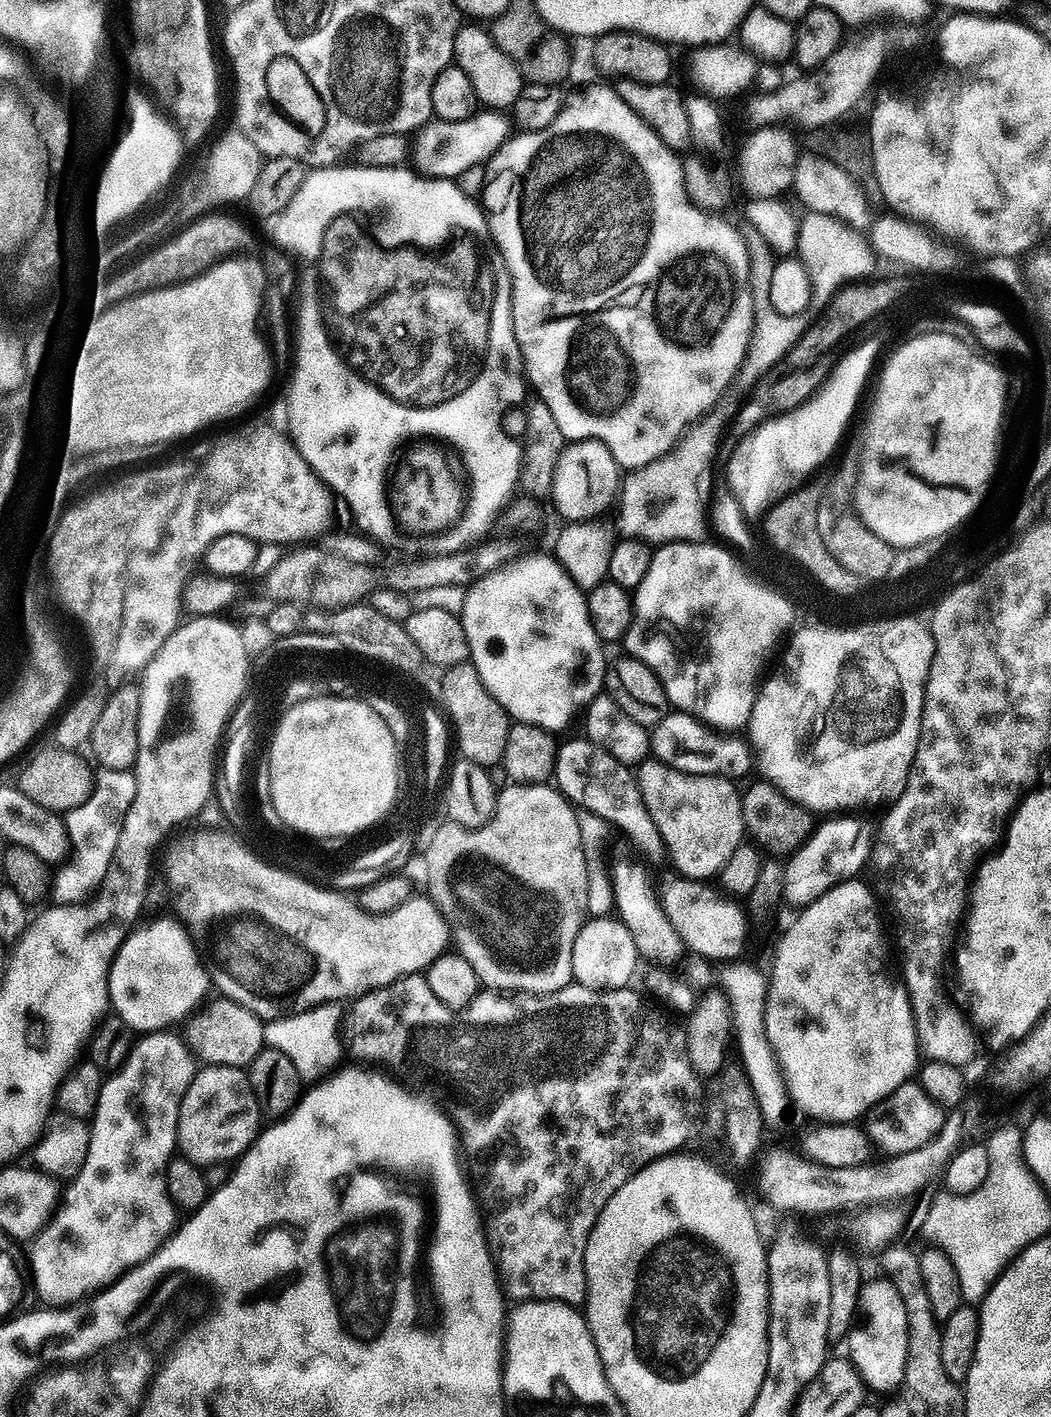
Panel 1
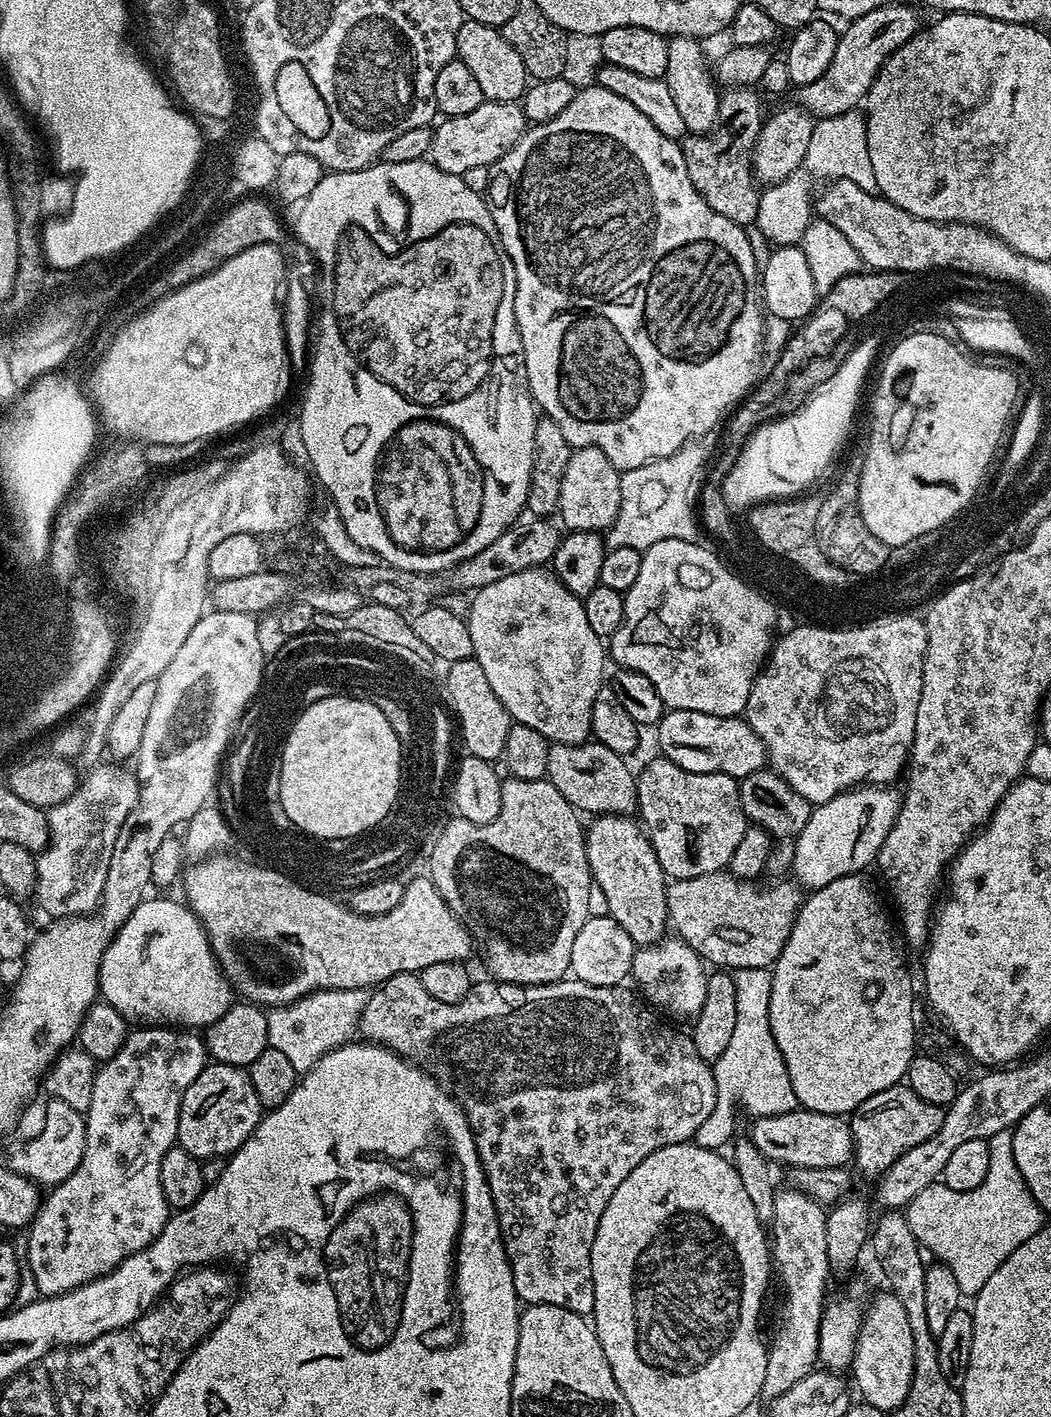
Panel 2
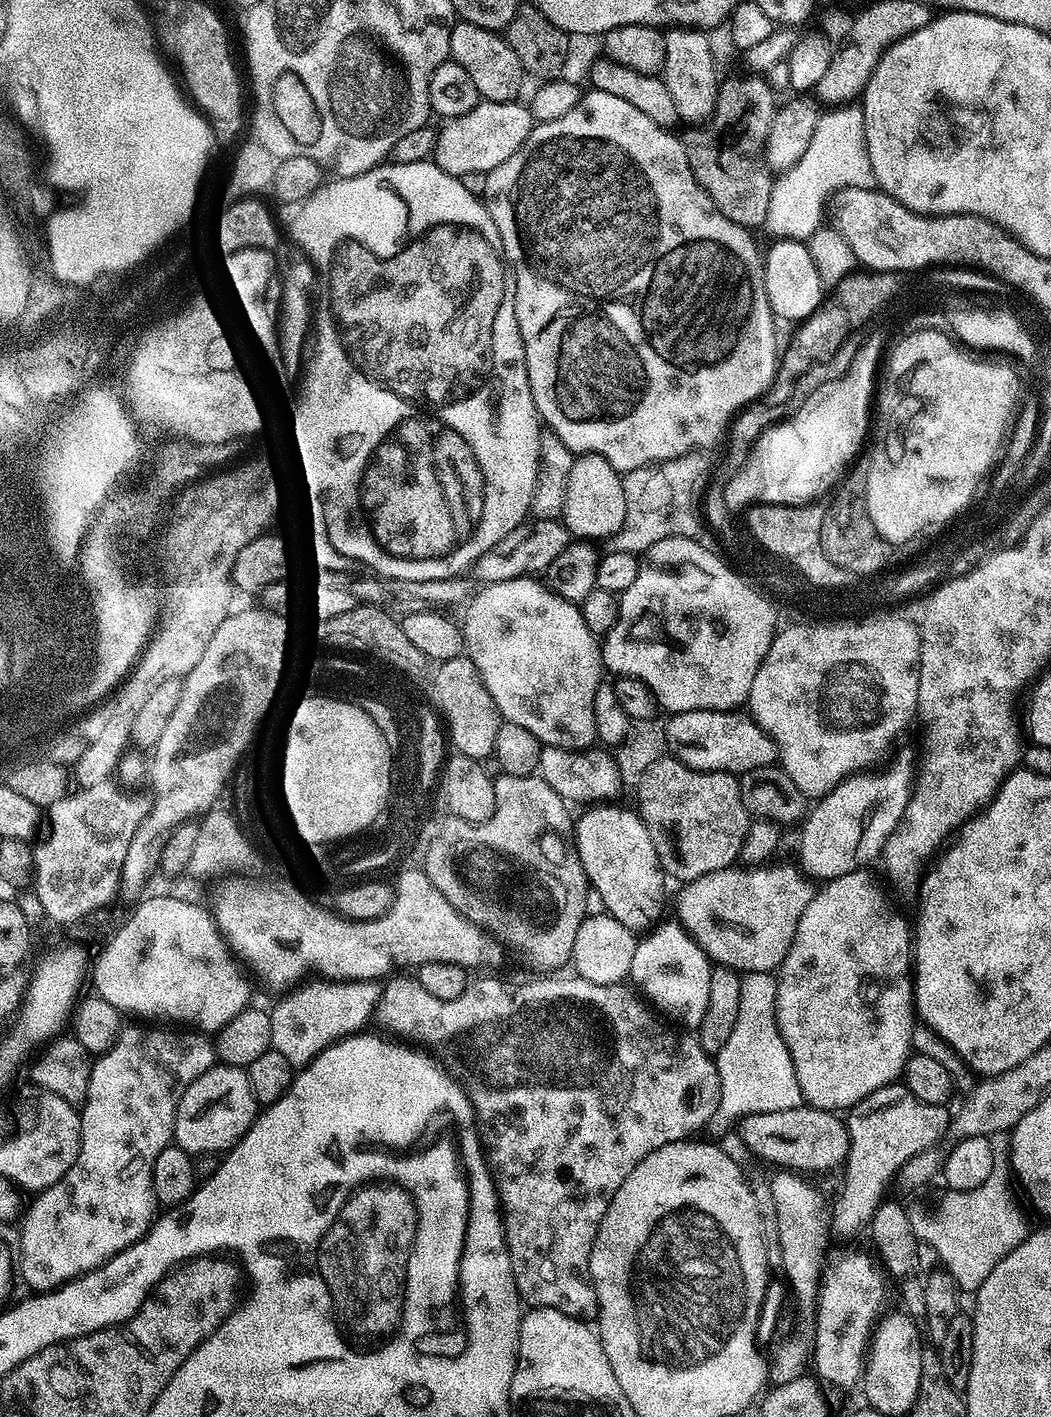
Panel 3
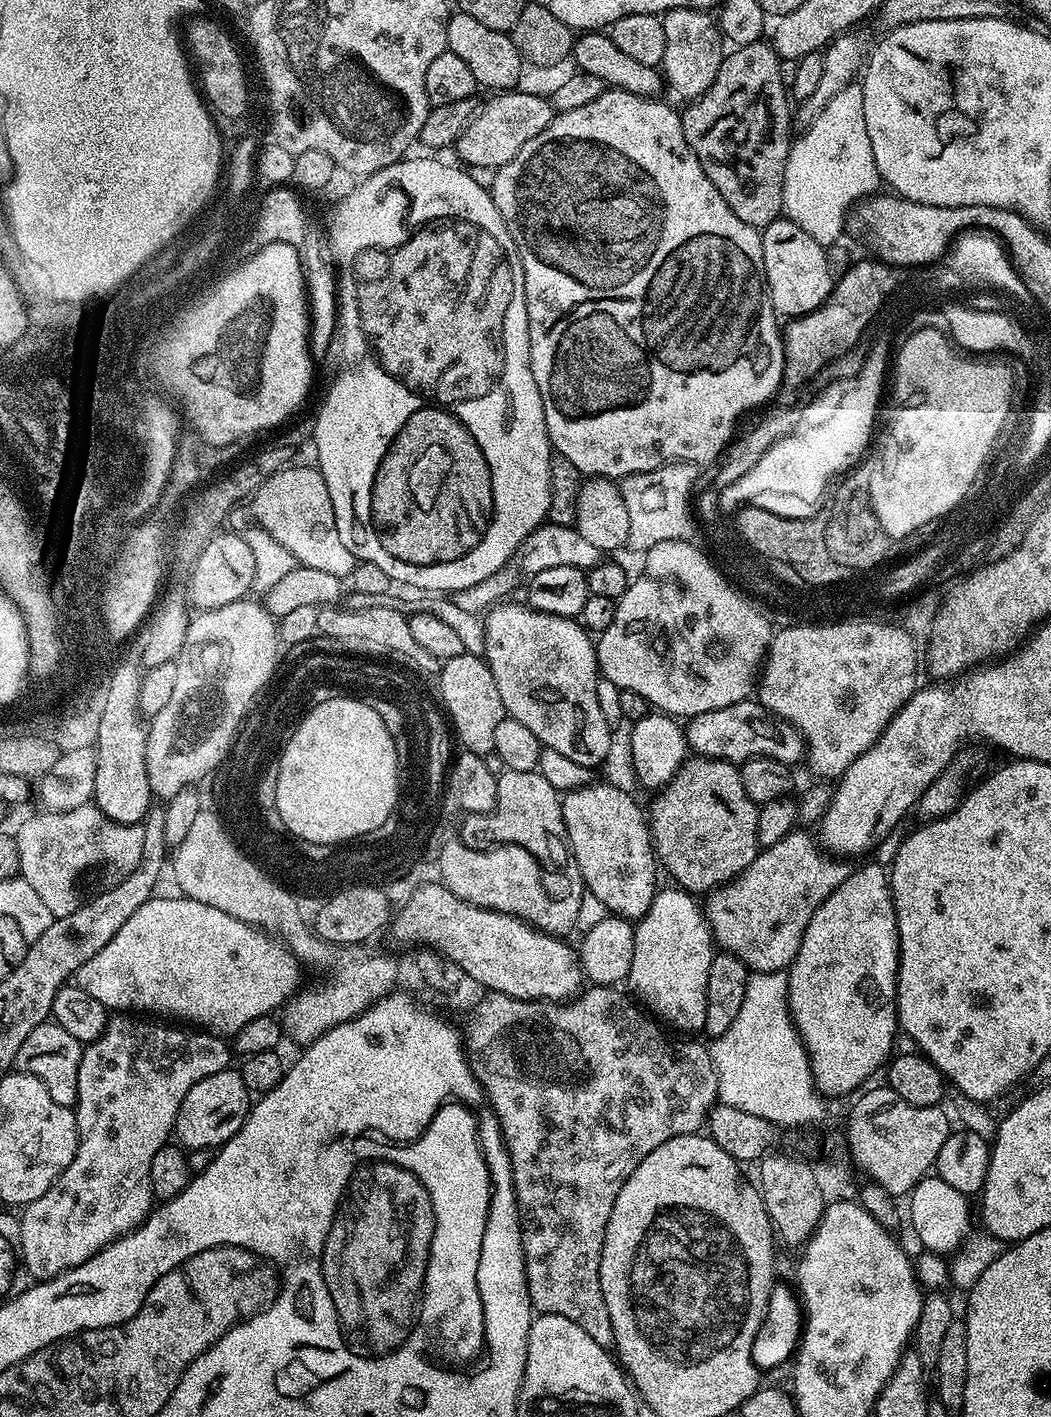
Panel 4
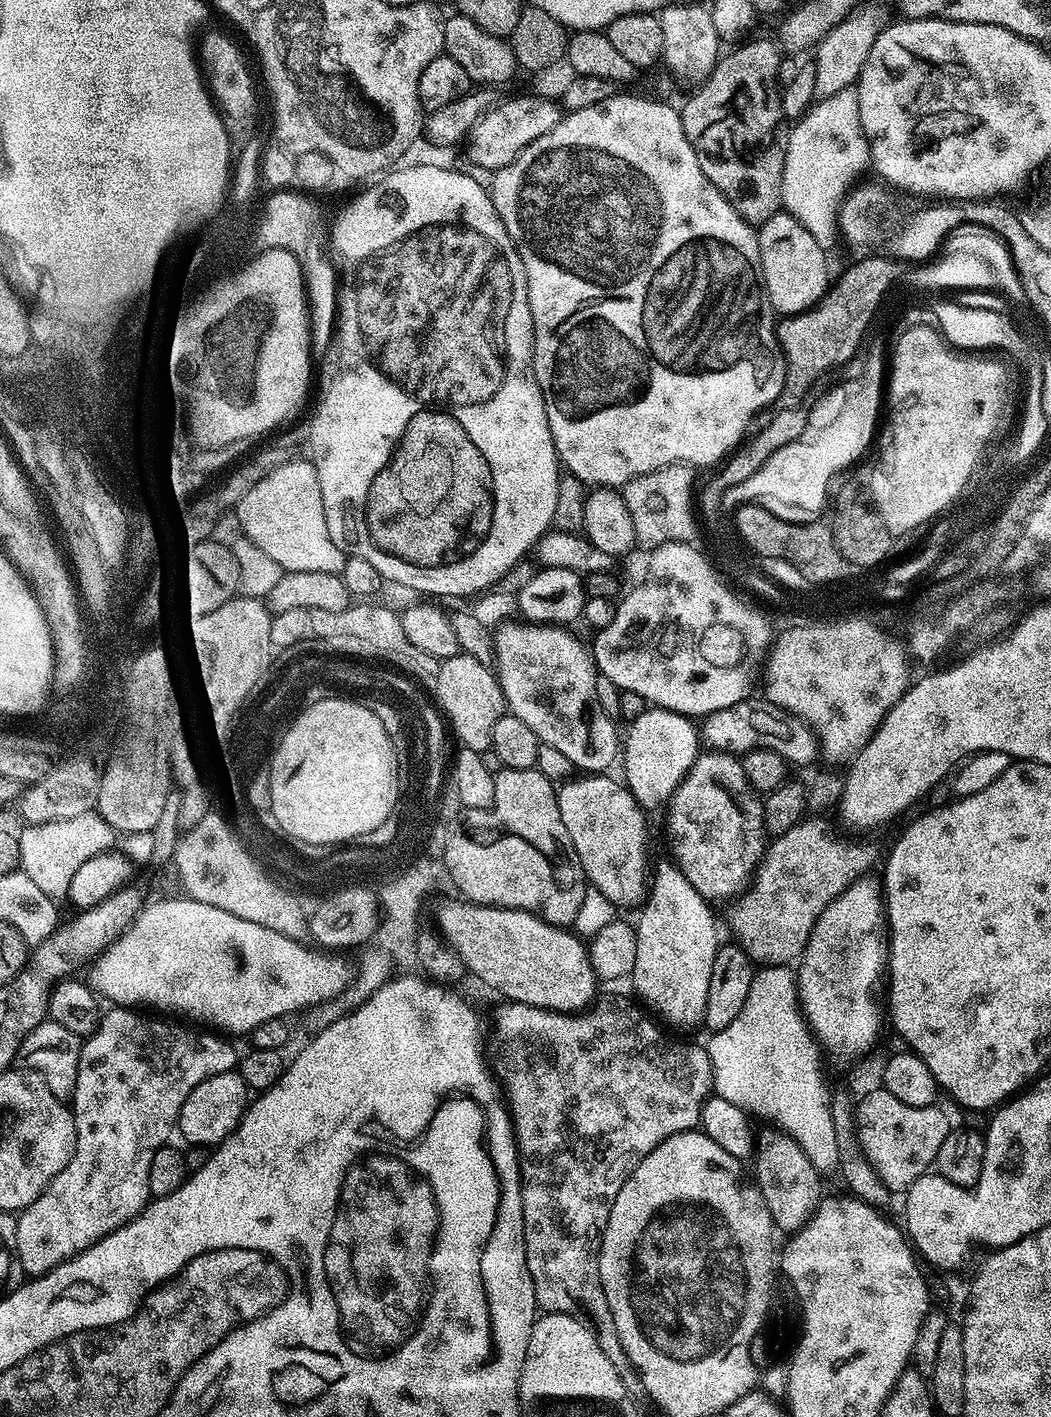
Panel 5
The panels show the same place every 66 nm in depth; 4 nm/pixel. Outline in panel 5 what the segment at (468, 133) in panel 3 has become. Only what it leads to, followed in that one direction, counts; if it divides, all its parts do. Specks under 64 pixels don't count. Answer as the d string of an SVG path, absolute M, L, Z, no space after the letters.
M520 96L517 100L508 100L497 103L473 126L470 139L466 147L470 155L471 163L480 164L490 169L505 168L523 148L530 146L542 134L554 130L558 126L562 115L559 103L547 100L544 96Z

